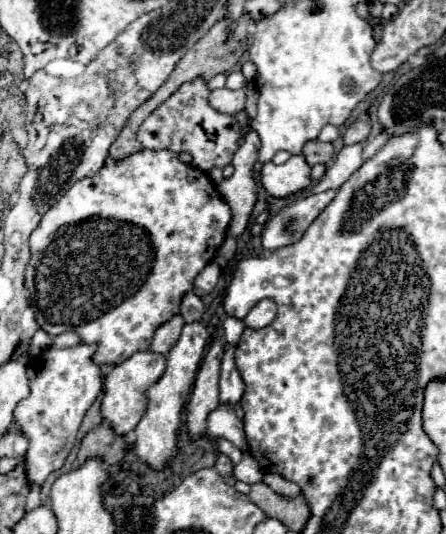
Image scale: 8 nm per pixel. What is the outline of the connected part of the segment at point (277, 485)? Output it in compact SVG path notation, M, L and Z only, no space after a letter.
M267 473L263 477L263 483L269 485L277 495L281 497L287 497L287 499L293 499L301 493L301 487L297 483L291 483L291 481L285 481L283 477L277 477L275 473Z

